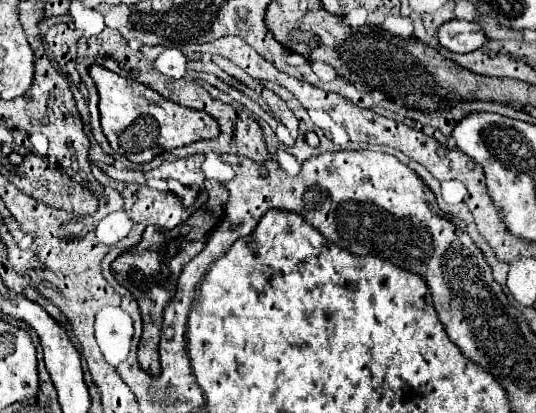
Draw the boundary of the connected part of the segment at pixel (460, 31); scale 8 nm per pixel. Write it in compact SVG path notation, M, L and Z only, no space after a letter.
M450 20L440 26L438 42L450 52L474 52L486 42L486 34L478 22Z

